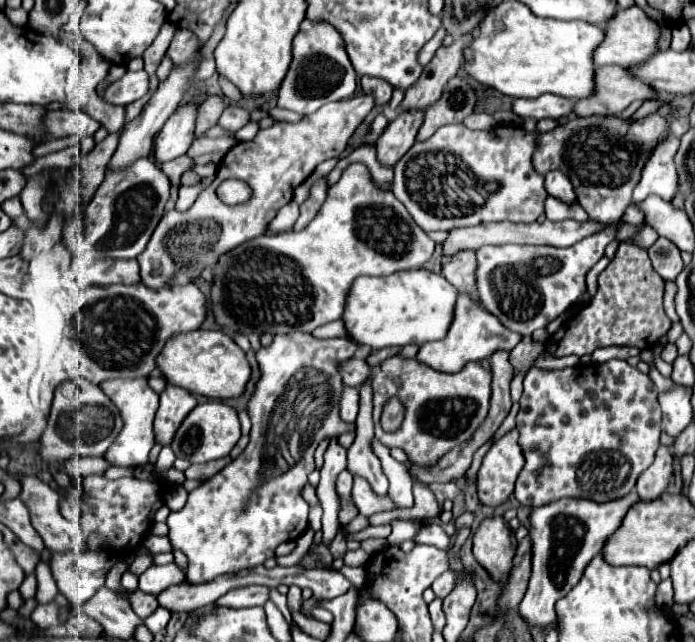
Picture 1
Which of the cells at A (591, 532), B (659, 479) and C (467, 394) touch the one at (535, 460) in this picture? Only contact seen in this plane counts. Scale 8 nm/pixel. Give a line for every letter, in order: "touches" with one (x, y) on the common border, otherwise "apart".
A: touches (583, 498)
B: touches (648, 467)
C: apart

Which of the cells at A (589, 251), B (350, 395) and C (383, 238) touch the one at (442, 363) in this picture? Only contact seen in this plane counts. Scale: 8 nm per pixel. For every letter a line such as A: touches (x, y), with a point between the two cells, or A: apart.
A: touches (498, 319)
B: apart
C: apart

